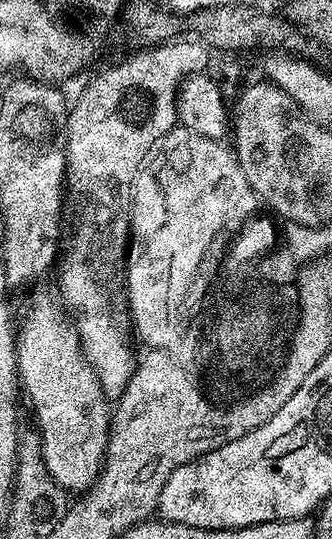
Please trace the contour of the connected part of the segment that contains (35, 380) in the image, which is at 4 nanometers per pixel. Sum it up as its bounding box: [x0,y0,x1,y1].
[17,293,113,491]

